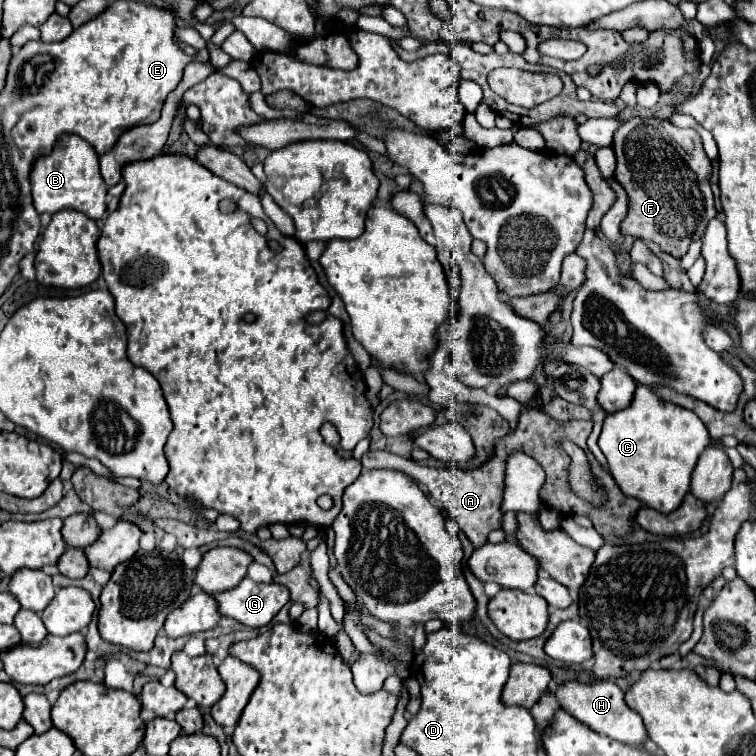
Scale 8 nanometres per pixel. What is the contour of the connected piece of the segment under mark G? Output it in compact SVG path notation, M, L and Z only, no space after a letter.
M244 578L236 588L216 596L220 616L238 620L248 628L266 626L278 610L290 600L288 590L280 584L256 584Z

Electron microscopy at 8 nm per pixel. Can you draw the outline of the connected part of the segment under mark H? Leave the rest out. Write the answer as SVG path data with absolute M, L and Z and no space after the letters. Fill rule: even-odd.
M570 680L556 688L554 698L558 700L562 710L570 712L574 718L578 718L586 726L590 726L594 732L606 734L606 736L610 736L618 742L630 744L630 746L642 746L644 740L648 738L640 716L624 704L624 692L612 680L600 680L600 682Z

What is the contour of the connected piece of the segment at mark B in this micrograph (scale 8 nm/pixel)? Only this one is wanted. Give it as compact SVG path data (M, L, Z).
M64 134L56 144L52 146L52 152L46 156L38 156L34 160L32 172L30 172L30 184L32 184L32 200L34 208L44 214L56 214L58 210L72 208L78 212L84 212L86 216L98 220L106 212L106 184L100 176L98 168L98 154L96 150L82 140L76 134Z

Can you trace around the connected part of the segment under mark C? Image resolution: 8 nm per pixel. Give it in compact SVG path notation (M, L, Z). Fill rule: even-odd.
M638 384L632 404L606 416L598 446L608 460L610 474L626 496L638 498L646 506L668 514L682 504L690 490L690 476L698 456L710 442L712 438L704 422L694 412L672 406L660 400L650 388Z

